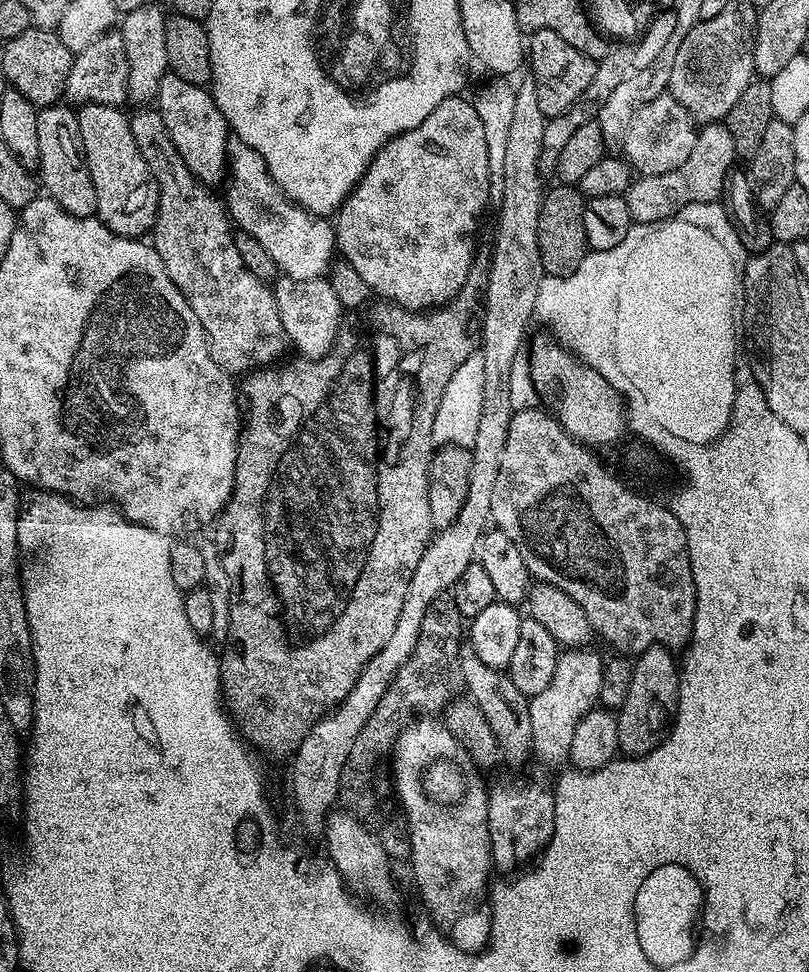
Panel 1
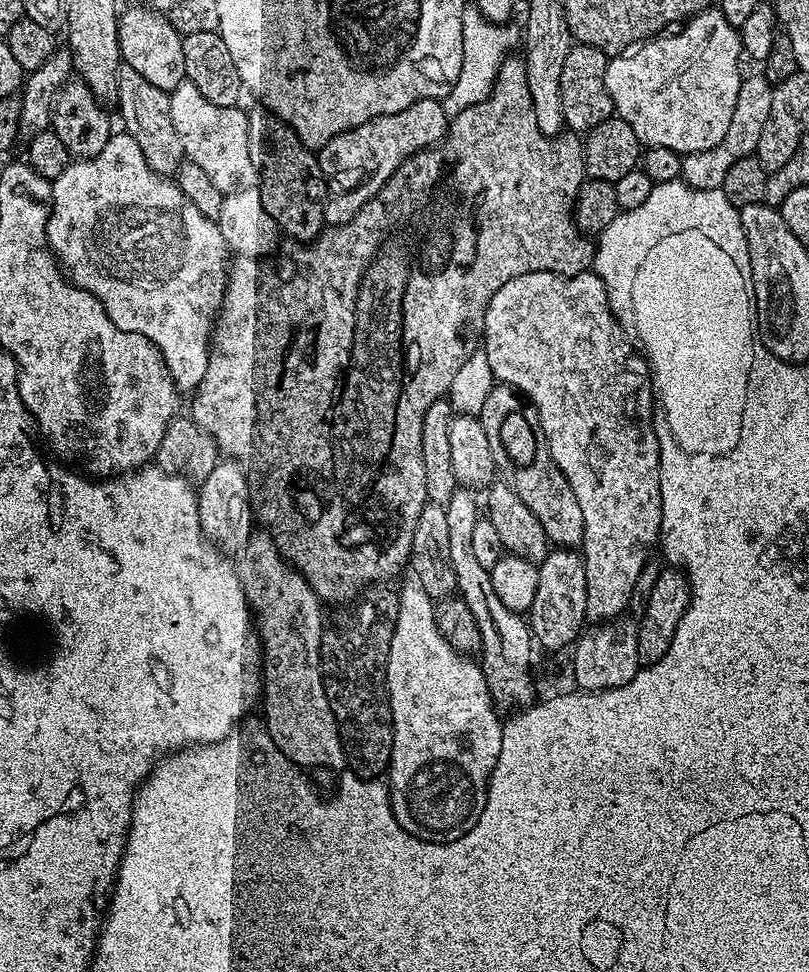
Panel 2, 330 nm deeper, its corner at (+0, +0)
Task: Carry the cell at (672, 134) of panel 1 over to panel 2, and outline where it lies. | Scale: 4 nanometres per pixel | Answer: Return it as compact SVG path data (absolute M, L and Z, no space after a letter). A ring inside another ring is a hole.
M713 6L691 17L679 30L672 30L667 34L657 34L635 45L631 50L621 52L619 56L611 57L606 66L606 90L612 99L615 115L622 117L630 126L630 130L634 130L634 134L638 134L641 145L650 148L666 146L666 150L674 150L681 154L710 150L714 146L718 146L718 142L722 142L722 138L726 138L726 130L730 130L730 118L734 118L734 102L738 102L738 86L742 79L740 60L742 61L742 49L739 31L734 26L730 26L730 22L726 22L719 7Z

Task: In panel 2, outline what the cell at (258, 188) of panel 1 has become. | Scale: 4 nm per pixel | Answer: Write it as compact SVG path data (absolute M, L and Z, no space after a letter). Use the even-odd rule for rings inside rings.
M185 78L170 94L170 119L182 142L185 157L202 166L214 186L225 194L237 187L238 181L248 182L257 175L258 168L248 145L248 114L243 107L214 106L198 91L198 86Z

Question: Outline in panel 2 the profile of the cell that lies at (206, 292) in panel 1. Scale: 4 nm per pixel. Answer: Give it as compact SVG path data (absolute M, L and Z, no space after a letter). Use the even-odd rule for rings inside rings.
M127 66L121 67L118 74L118 90L115 107L120 107L120 120L124 123L123 131L134 142L138 142L138 150L146 157L146 162L160 176L175 177L182 161L185 159L182 142L178 138L178 130L174 130L174 122L170 119L170 95L158 90L158 86L146 82L138 70Z

